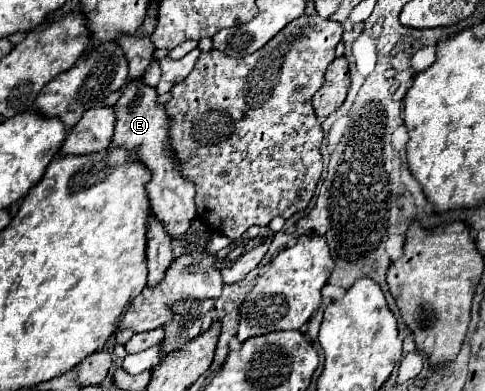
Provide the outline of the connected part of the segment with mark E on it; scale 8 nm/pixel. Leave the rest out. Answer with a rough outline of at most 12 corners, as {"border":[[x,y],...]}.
{"border":[[129,80],[111,144],[147,166],[151,212],[171,238],[195,218],[195,184],[169,140],[171,116]]}

